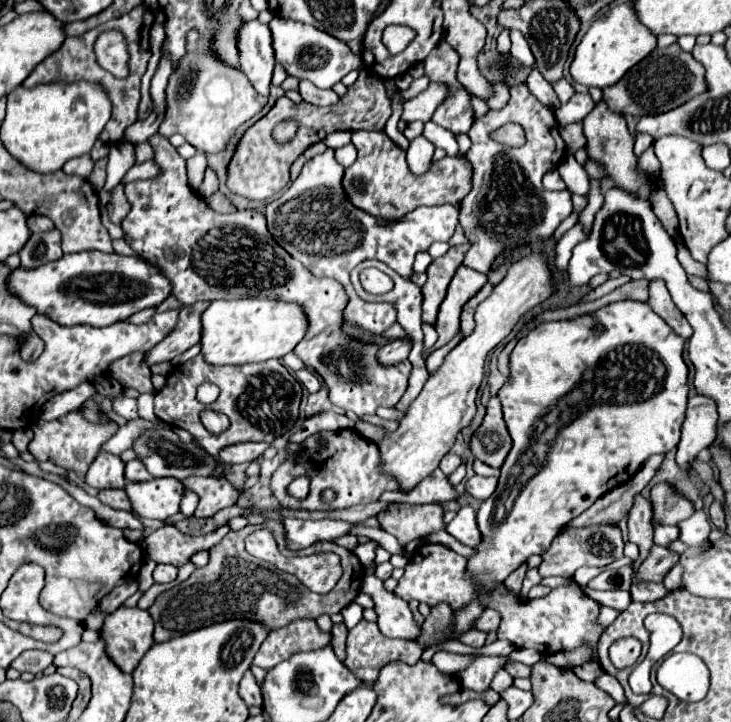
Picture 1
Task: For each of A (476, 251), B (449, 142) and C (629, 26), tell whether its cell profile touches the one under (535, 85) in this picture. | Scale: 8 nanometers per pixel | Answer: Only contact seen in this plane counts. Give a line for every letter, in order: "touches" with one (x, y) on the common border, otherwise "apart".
A: touches (537, 98)
B: apart
C: apart

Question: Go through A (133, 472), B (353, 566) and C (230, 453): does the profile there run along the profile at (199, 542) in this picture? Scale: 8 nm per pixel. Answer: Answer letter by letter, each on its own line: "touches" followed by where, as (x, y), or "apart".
A: apart
B: touches (218, 541)
C: apart

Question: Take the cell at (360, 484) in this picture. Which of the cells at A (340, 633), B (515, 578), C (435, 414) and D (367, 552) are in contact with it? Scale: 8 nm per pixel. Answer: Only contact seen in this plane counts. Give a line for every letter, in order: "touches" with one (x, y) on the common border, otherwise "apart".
A: apart
B: apart
C: touches (388, 470)
D: apart

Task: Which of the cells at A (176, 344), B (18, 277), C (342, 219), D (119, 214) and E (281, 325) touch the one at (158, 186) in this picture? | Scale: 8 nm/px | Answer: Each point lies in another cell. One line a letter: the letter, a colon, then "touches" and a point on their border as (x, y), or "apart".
A: touches (194, 303)
B: touches (159, 271)
C: touches (307, 268)
D: touches (128, 202)
E: touches (267, 298)

